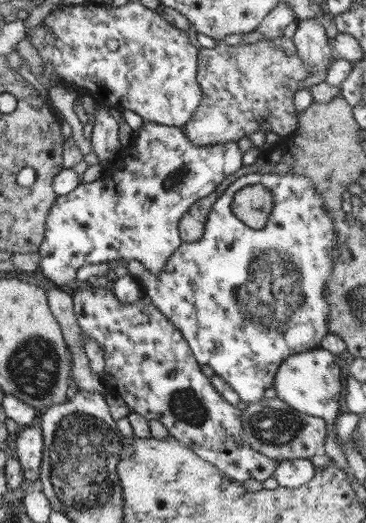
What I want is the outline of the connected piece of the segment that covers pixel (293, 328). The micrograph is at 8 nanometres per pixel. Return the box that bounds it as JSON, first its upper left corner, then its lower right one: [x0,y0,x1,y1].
[126,173,336,403]

